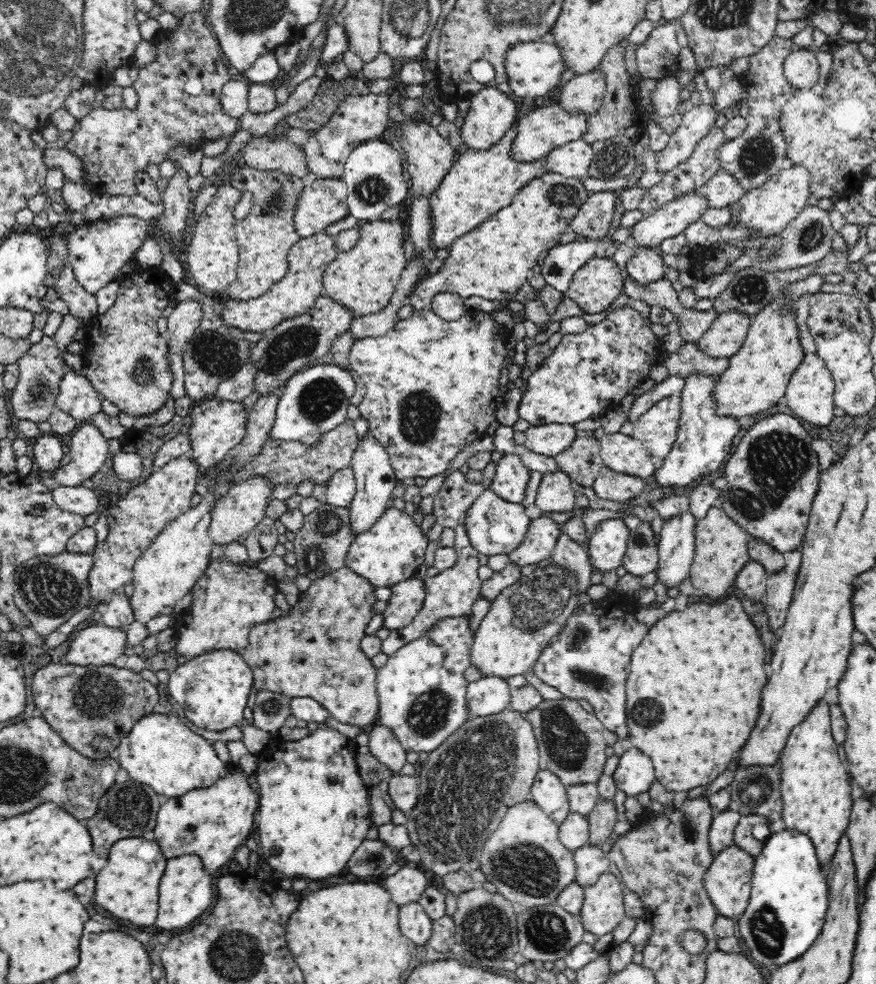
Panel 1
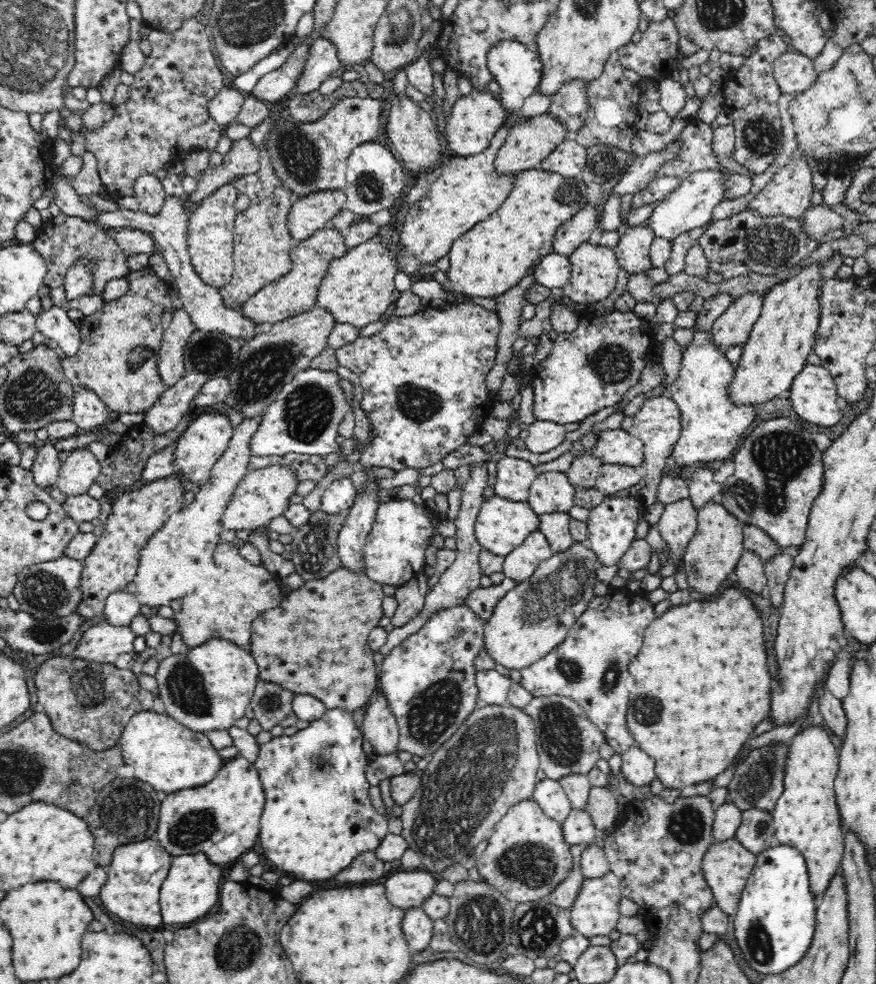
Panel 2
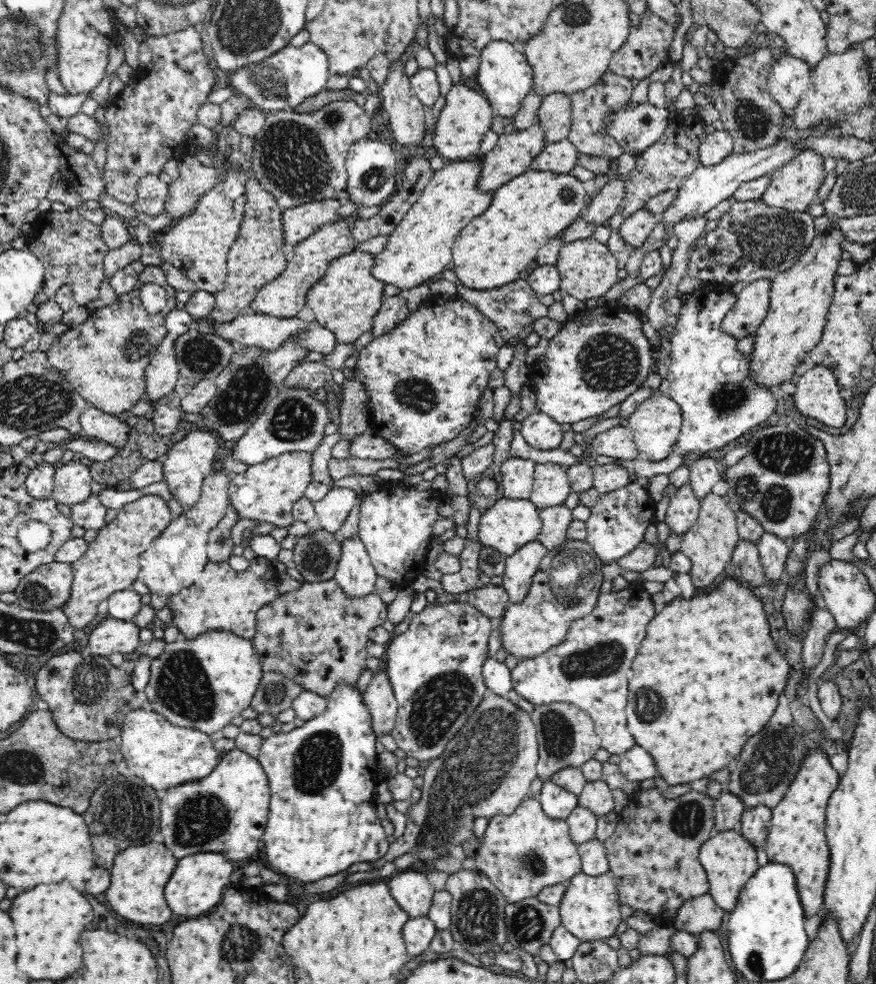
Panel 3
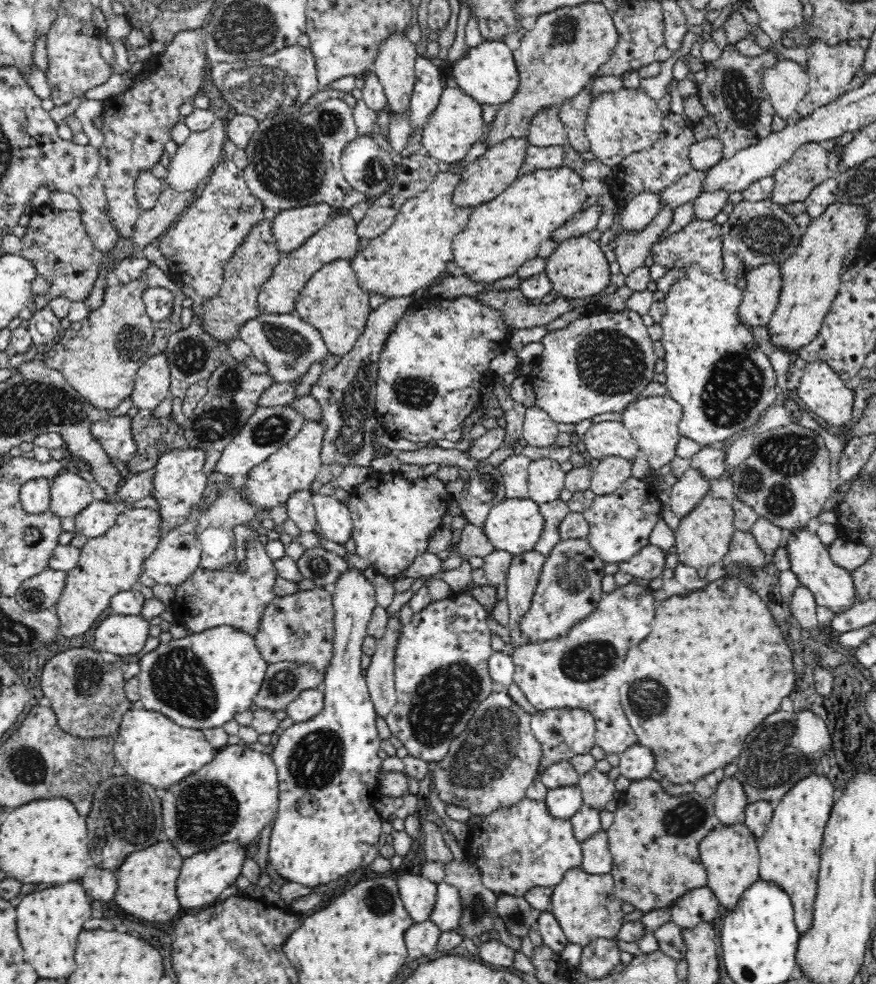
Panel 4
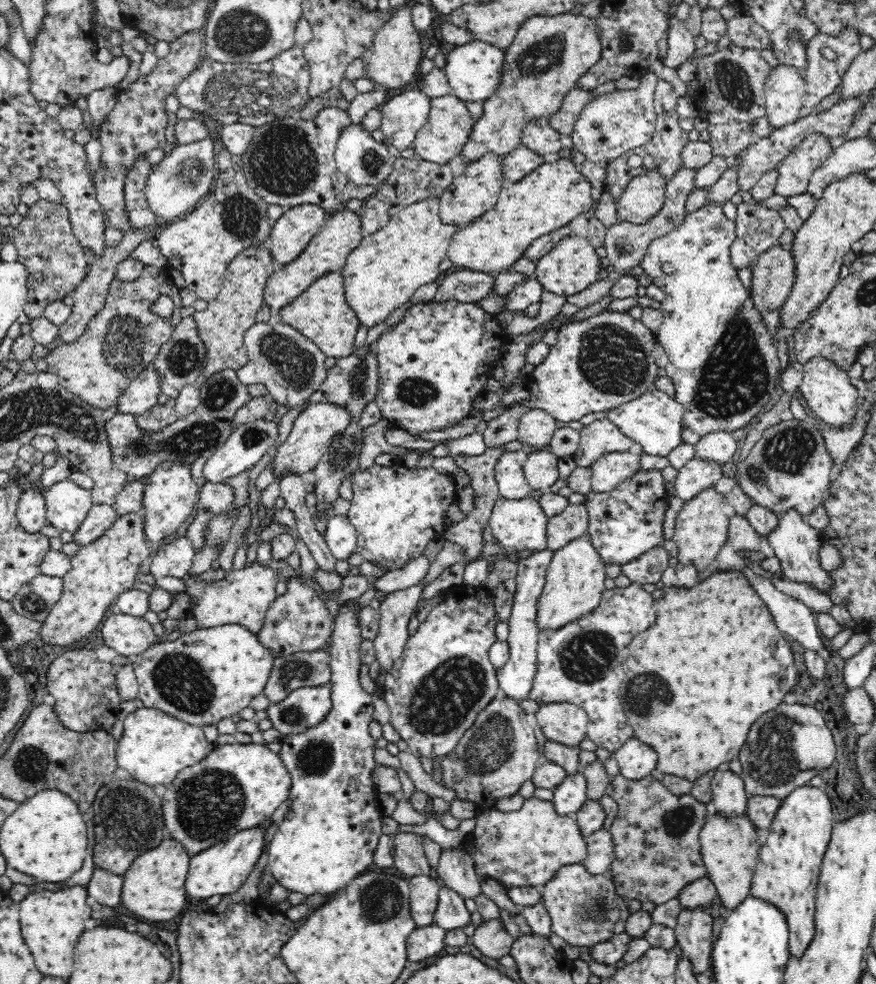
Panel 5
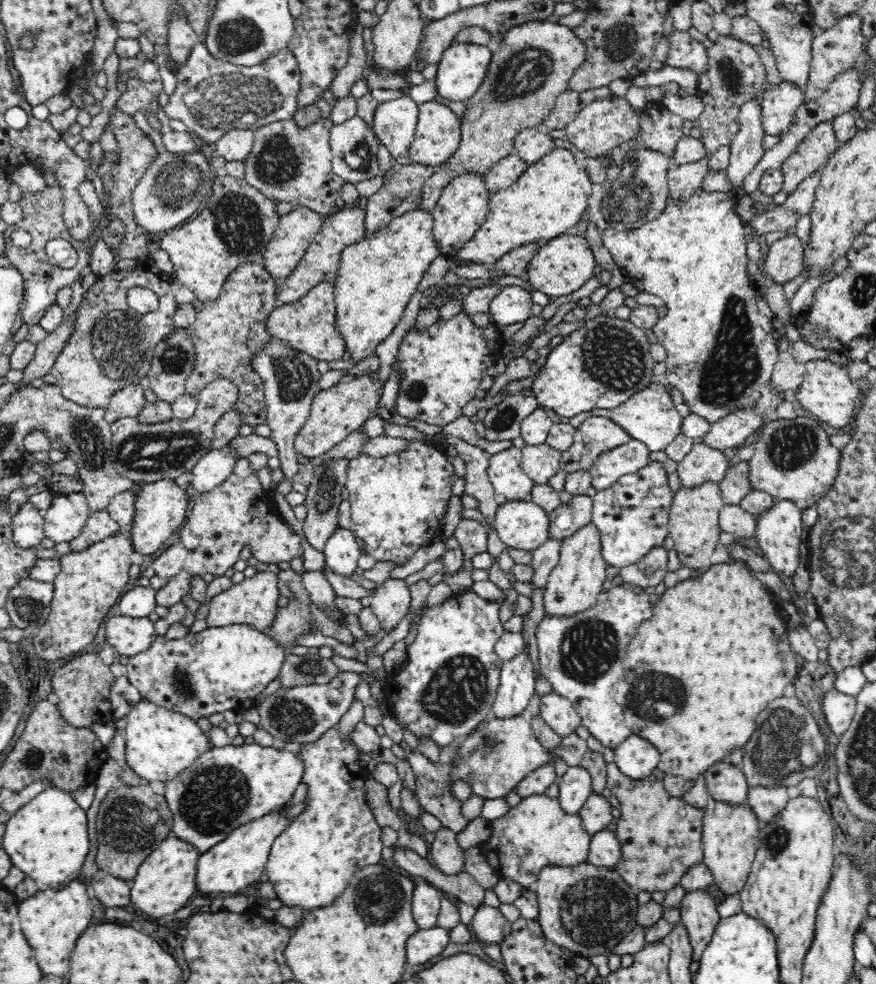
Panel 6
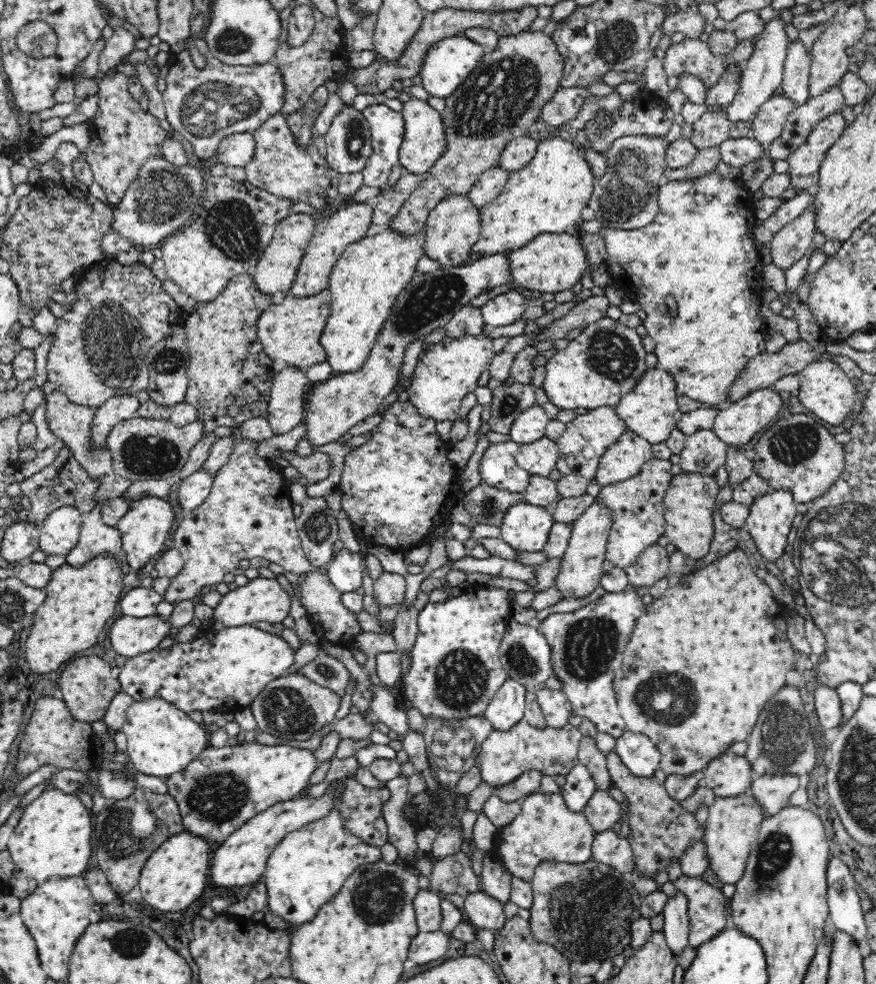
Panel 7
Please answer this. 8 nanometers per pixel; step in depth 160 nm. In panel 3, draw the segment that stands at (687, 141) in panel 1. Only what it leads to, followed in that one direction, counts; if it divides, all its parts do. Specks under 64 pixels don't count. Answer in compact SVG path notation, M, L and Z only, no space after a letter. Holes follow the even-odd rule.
M610 181L597 196L589 199L587 210L580 216L582 221L588 225L594 225L594 228L603 226L610 216L618 212L624 196L625 182Z

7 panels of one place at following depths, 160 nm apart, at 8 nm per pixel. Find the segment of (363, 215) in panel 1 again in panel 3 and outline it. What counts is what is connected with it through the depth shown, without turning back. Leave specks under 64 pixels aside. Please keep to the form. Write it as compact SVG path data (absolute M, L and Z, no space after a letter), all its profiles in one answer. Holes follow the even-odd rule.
M368 138L356 141L346 152L349 198L359 206L378 206L396 191L396 158L390 145Z

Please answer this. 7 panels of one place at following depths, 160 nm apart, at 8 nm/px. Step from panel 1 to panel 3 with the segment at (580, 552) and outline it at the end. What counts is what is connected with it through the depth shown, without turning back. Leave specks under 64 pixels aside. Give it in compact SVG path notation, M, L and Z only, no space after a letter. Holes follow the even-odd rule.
M554 505L539 508L542 527L537 542L544 545L547 551L567 542L567 531L573 522L572 511L566 505Z

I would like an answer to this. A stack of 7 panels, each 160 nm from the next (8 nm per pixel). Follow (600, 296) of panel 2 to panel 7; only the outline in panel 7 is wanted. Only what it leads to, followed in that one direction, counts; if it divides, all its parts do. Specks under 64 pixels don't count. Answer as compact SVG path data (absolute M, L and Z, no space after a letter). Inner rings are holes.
M566 233L538 234L524 246L508 251L506 263L513 282L528 290L538 290L543 293L572 289L572 286L580 282L582 276L589 270L586 251L579 241L579 236Z

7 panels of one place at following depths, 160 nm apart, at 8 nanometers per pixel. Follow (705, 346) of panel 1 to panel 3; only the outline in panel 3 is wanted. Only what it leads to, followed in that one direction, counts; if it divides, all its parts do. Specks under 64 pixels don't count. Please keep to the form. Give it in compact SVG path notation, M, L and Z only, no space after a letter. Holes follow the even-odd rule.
M758 278L746 283L737 294L733 308L726 313L722 331L737 339L755 335L769 309L772 283L770 278Z

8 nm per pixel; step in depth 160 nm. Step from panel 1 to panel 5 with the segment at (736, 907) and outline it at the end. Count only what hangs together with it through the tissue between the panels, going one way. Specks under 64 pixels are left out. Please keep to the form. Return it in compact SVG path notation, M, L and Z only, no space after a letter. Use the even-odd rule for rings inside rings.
M717 812L706 818L699 836L699 843L707 877L715 884L717 894L724 906L735 909L750 895L751 880L761 849L758 829L753 825L746 812L730 816L730 818Z

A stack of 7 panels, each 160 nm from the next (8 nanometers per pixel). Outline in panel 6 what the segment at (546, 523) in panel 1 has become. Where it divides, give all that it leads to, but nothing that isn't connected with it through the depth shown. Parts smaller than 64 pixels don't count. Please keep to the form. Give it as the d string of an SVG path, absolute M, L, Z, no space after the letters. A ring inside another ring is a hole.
M549 537L547 542L532 551L531 566L534 568L534 576L531 580L536 588L547 586L548 576L558 565L561 550L562 541ZM520 653L516 660L504 661L502 666L497 695L492 706L494 717L509 719L513 716L525 715L528 702L534 694L534 664L528 653Z

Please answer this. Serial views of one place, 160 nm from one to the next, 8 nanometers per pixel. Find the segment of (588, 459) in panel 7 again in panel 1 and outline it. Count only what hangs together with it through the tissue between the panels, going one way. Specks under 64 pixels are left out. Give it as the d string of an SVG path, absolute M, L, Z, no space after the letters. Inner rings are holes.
M615 432L604 434L599 440L602 462L616 472L648 478L654 473L654 460L637 438Z

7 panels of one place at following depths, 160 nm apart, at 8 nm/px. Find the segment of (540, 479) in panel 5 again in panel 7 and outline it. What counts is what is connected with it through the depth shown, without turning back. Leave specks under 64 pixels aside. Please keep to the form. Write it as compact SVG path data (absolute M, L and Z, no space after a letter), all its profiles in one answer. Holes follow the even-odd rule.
M544 435L530 444L519 445L516 462L526 471L548 476L556 467L558 447L554 440Z

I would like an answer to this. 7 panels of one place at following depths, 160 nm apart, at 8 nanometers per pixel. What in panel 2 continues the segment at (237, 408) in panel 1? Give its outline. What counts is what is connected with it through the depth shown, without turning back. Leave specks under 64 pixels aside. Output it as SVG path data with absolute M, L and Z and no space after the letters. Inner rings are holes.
M200 411L199 416L185 428L174 444L174 463L178 465L177 476L199 488L206 484L210 476L210 468L228 448L228 442L232 438L233 432L234 428L229 418L222 411L216 413Z

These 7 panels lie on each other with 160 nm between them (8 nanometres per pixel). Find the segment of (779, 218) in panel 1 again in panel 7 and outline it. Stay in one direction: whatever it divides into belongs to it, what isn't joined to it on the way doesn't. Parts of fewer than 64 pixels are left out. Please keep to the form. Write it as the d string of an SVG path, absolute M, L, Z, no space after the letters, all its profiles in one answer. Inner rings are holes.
M841 112L824 118L814 126L805 142L787 158L790 187L805 189L818 183L820 165L846 126L845 117Z

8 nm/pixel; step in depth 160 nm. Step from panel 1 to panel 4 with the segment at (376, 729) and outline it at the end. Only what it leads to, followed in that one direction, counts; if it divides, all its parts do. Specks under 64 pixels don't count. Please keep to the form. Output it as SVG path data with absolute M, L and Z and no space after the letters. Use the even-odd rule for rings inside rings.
M398 612L389 616L387 626L376 639L372 663L366 669L365 679L377 716L385 717L397 704L394 660L403 626Z

